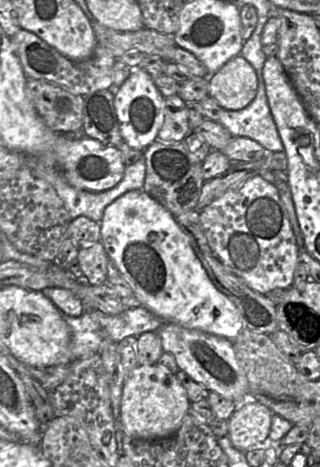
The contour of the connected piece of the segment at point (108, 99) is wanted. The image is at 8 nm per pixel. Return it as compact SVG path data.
M96 91L83 97L83 135L105 145L118 147L122 142L114 109L114 93Z

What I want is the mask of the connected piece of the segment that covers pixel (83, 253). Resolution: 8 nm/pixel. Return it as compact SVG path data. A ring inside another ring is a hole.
M101 242L81 247L77 262L84 274L84 282L101 285L107 281L108 255Z

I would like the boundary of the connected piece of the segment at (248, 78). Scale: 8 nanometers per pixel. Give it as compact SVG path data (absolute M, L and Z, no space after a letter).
M241 56L226 62L217 72L208 76L208 95L225 110L241 110L251 103L257 92L257 75L251 64Z

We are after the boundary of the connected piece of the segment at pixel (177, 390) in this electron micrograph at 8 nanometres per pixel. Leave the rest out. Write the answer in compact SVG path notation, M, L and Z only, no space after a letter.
M138 365L123 384L120 402L120 421L123 434L135 439L160 440L171 437L180 428L191 403L175 374L159 366Z

